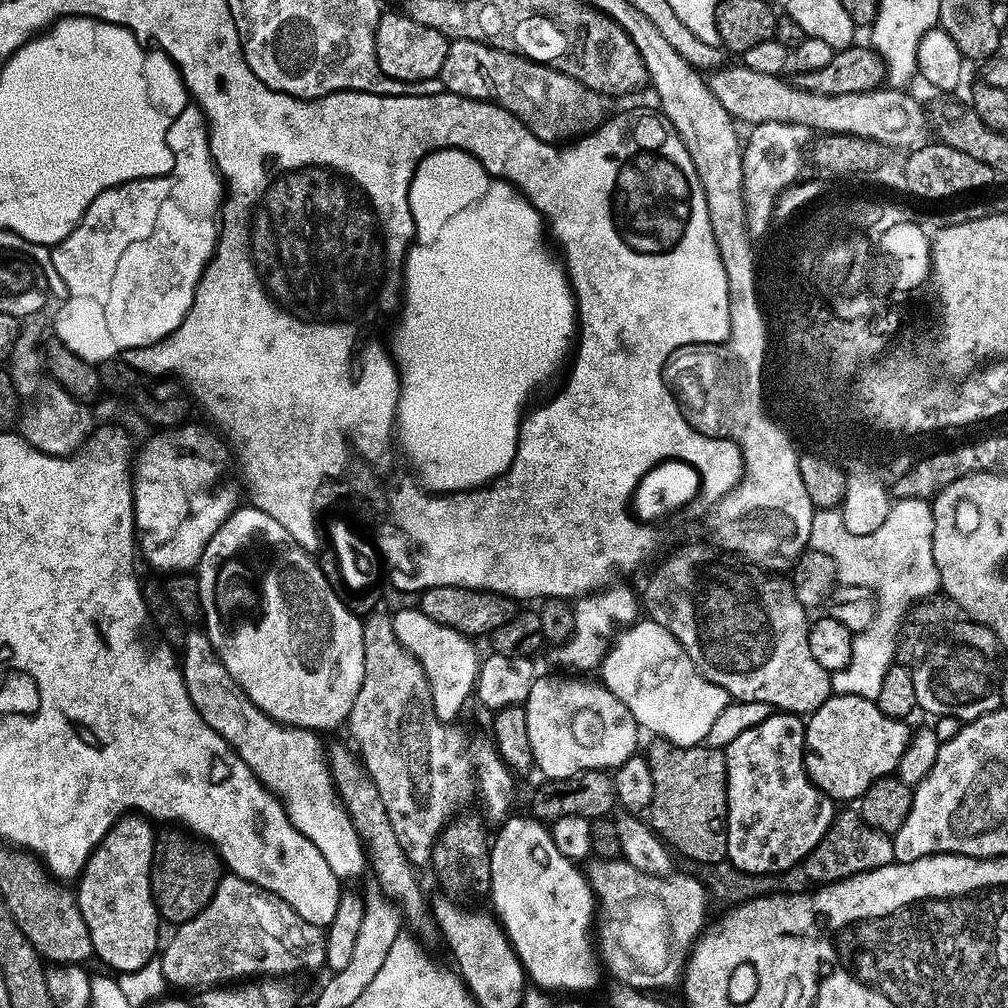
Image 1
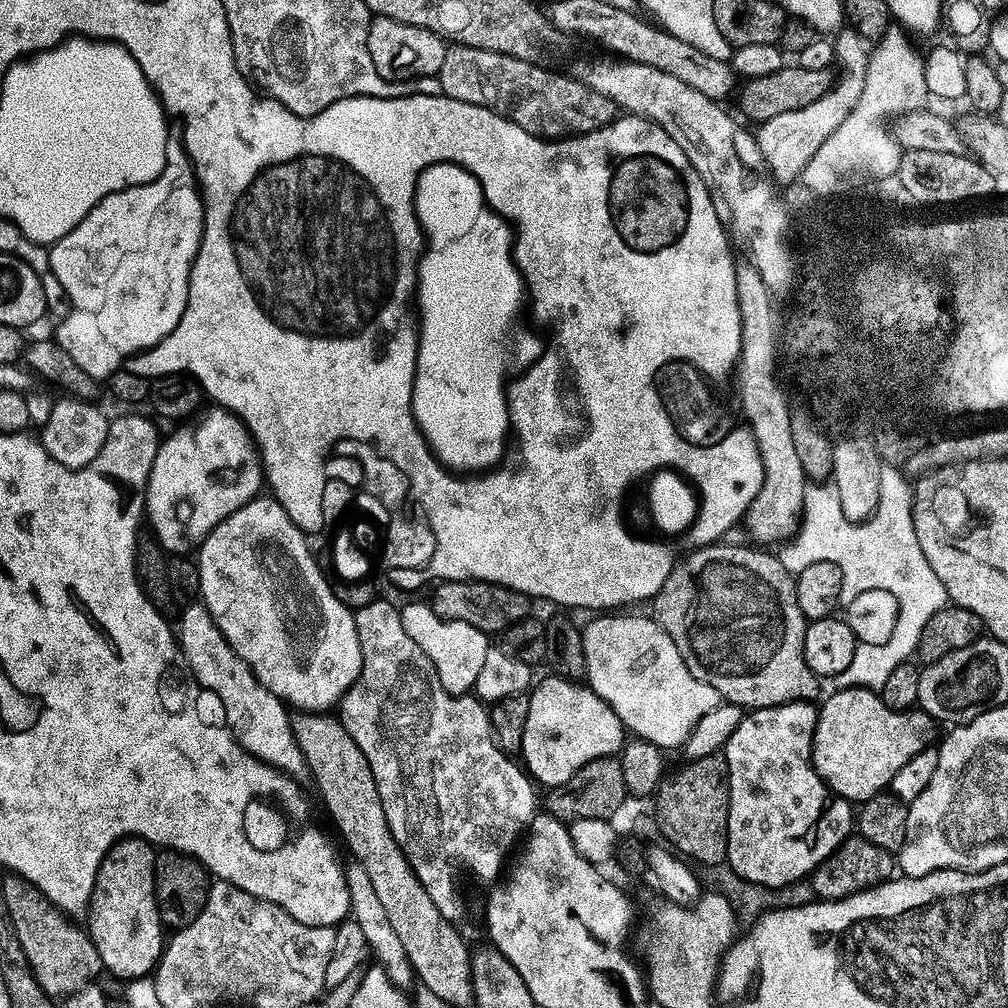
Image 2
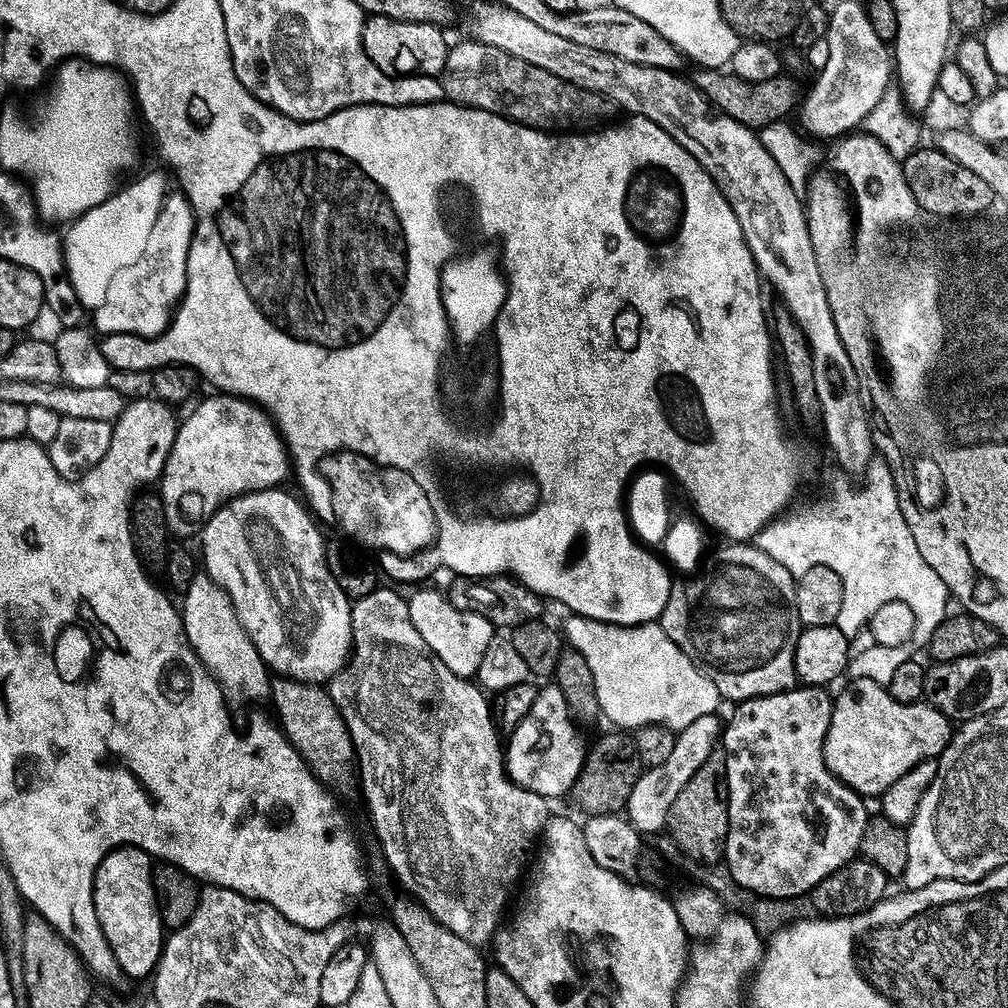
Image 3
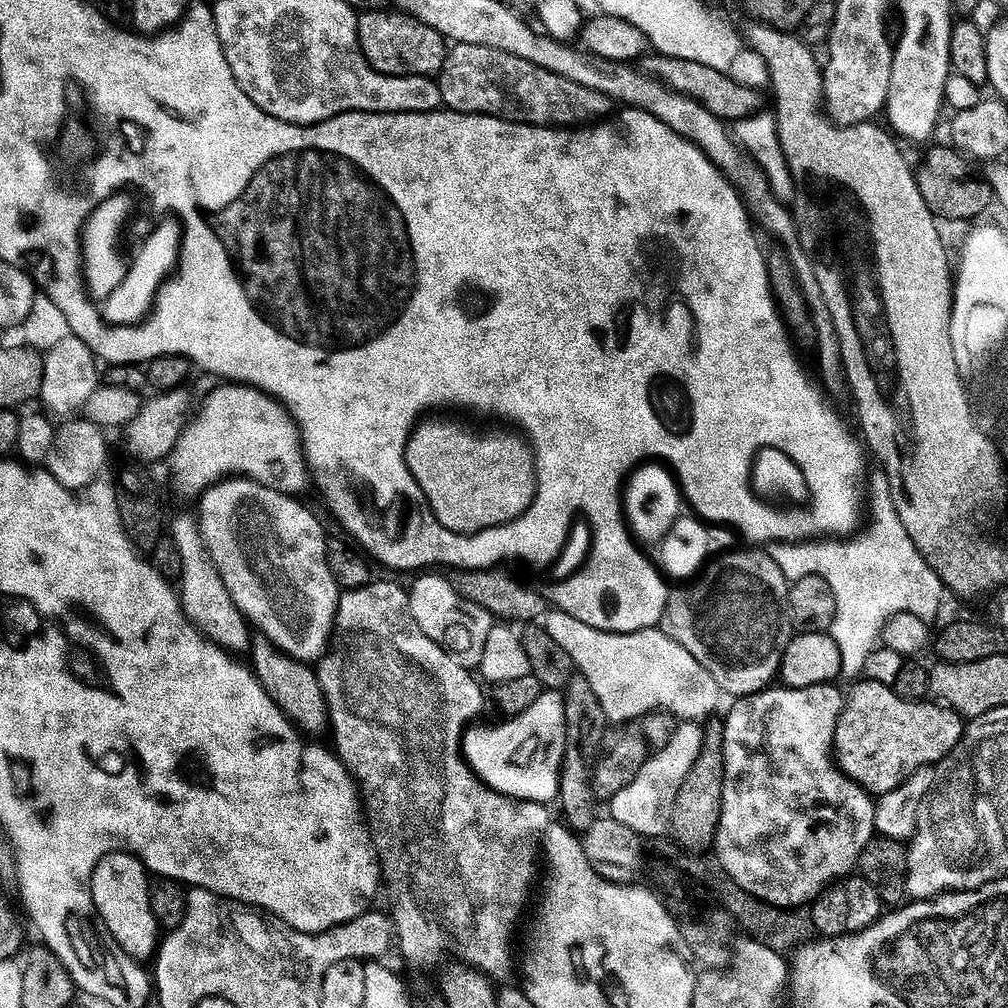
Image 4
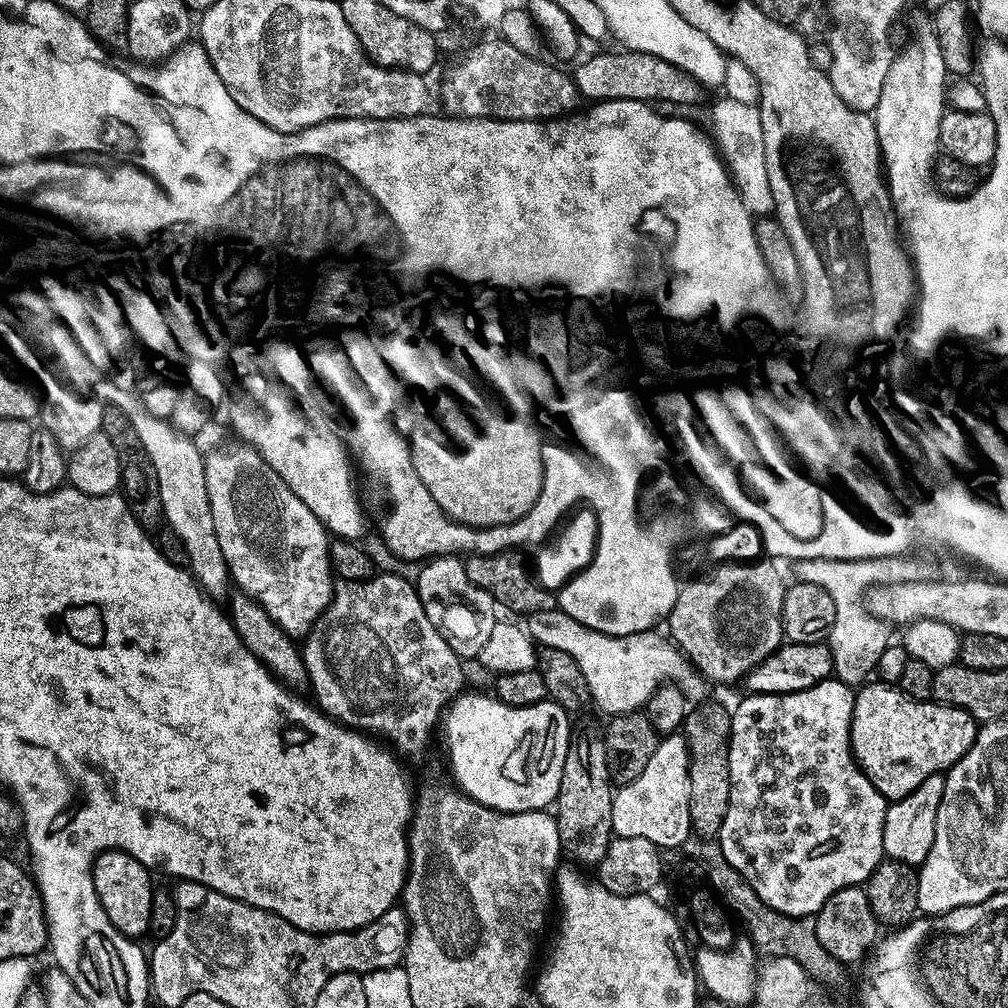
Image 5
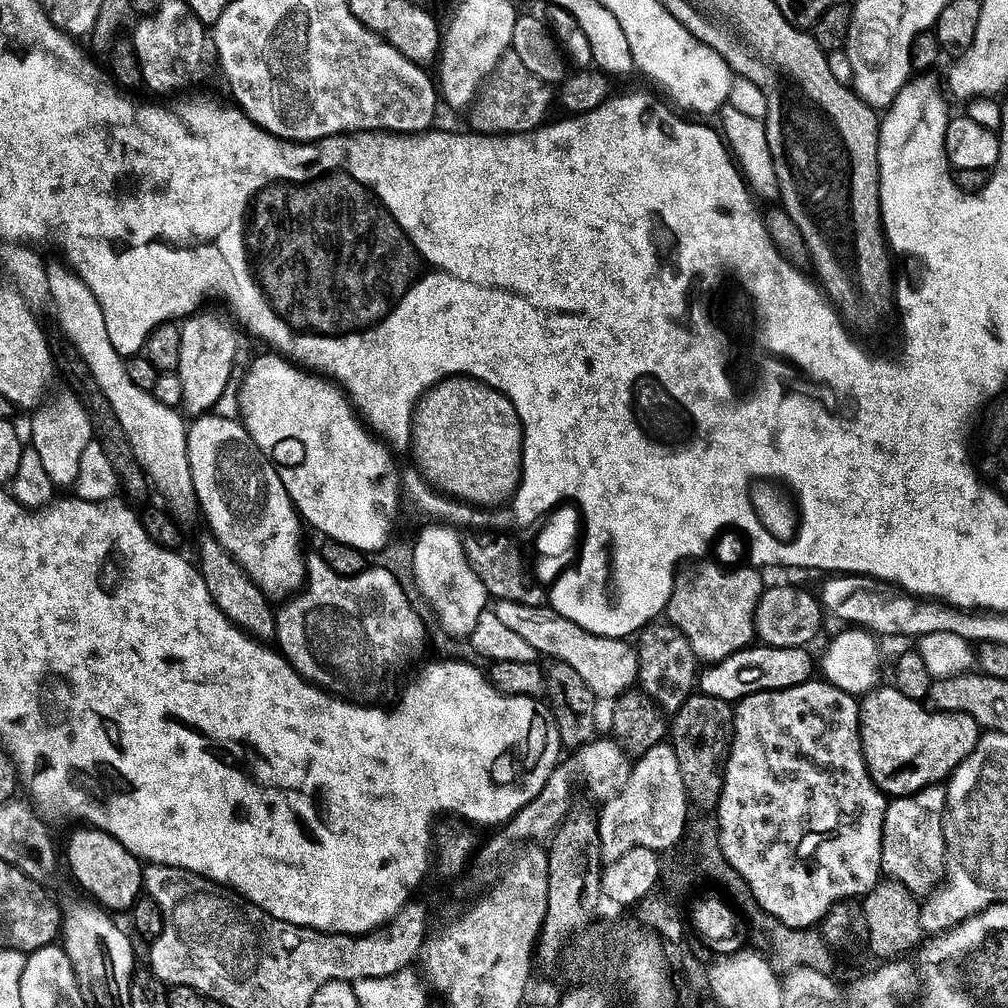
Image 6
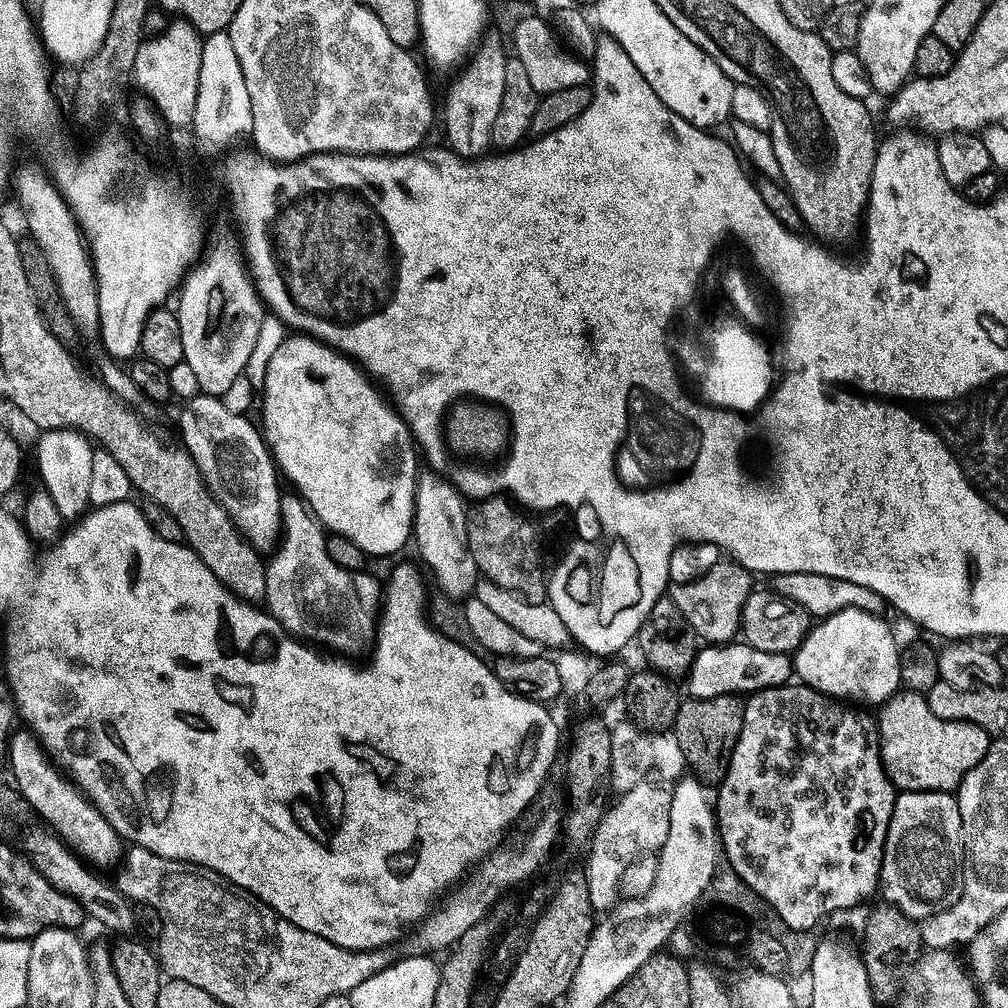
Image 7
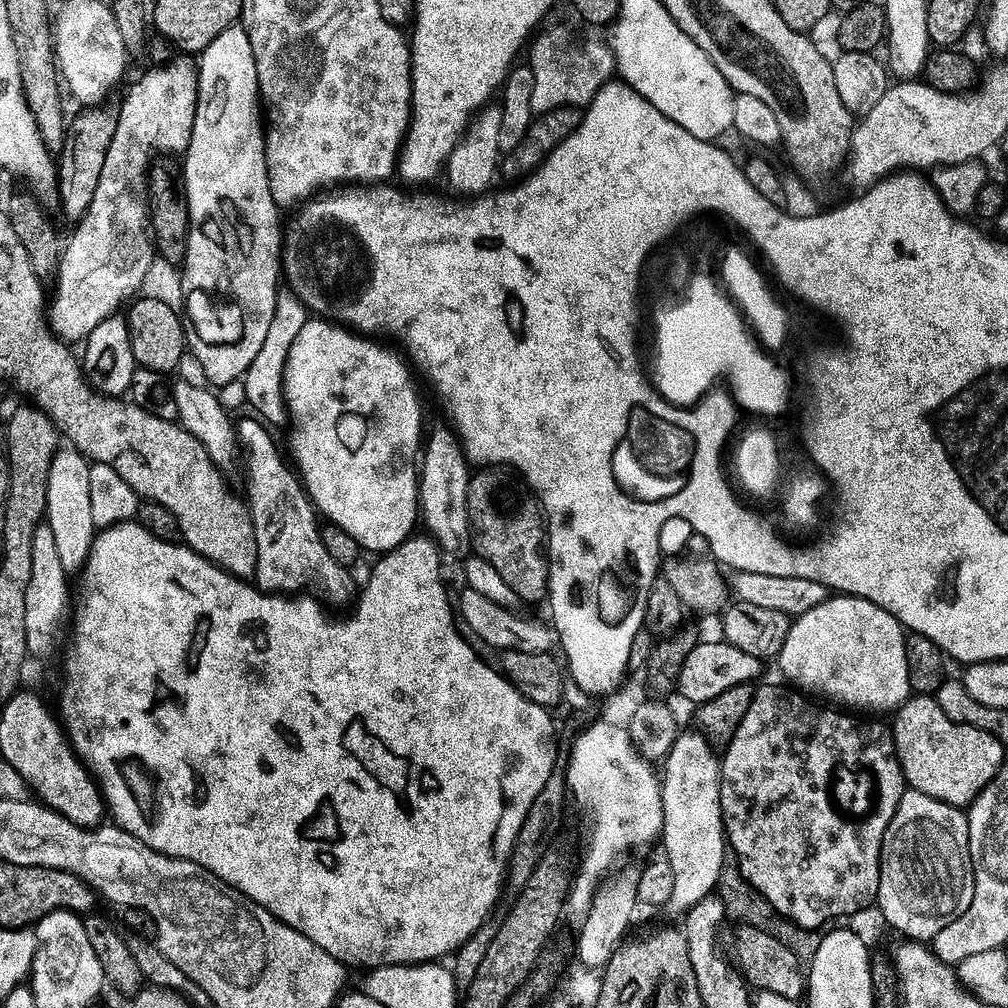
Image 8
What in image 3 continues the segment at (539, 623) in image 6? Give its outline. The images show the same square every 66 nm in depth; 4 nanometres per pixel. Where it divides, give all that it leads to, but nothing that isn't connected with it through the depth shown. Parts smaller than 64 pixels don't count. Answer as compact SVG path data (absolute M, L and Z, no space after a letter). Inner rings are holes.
M575 614L567 618L569 620L562 627L563 635L571 651L586 658L590 674L594 674L603 719L617 724L617 729L639 730L656 724L679 734L698 718L721 711L722 697L718 686L700 673L698 666L694 666L674 642L670 642L659 623L623 628Z

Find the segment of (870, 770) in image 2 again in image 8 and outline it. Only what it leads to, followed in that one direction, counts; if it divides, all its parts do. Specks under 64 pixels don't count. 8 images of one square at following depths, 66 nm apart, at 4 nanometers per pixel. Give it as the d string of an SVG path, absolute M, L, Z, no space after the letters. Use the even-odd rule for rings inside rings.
M913 695L898 711L895 713L894 719L896 724L891 725L892 738L896 741L896 756L900 760L900 765L904 771L905 785L913 792L921 792L926 794L930 798L934 798L938 802L943 804L951 804L953 808L959 808L961 810L967 809L973 804L982 793L984 793L988 787L992 784L992 780L1000 773L1000 767L1006 762L1006 745L1002 742L998 742L998 738L994 738L994 734L986 734L986 730L978 730L974 726L966 726L965 724L955 724L950 722L950 718L946 718L946 714L942 714L942 706L938 706L935 695L933 696L919 696Z

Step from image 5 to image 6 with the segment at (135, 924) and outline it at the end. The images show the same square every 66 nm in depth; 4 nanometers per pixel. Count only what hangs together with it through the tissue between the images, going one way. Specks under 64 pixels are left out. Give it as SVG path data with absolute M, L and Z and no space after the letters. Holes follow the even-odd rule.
M91 826L77 828L80 829L68 840L68 856L66 852L66 864L70 869L70 876L86 888L98 900L96 902L99 905L111 913L124 911L127 913L135 908L136 901L141 899L145 891L145 865L110 834L100 832Z

